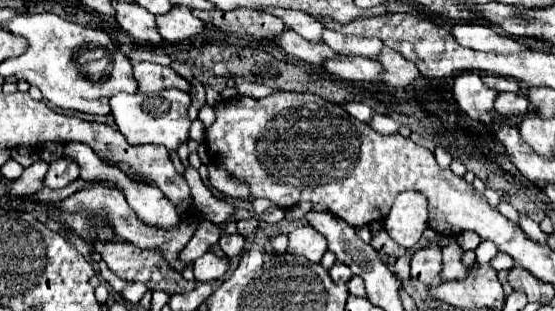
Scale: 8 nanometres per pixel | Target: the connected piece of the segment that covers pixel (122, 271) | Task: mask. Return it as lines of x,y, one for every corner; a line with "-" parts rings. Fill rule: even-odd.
109,242
109,244
95,244
93,246
101,256
103,260
107,262
109,270
115,272
121,280
127,280
127,282
141,282
145,284
149,290
163,290
167,294
183,294
183,292
191,292
197,282
187,282
181,274
173,272
171,266
161,258
161,254
157,254
157,250
141,250
129,242

